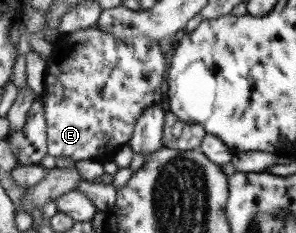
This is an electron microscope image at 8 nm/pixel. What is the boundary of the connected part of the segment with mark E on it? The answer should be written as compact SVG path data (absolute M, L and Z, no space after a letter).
M98 23L87 28L80 28L77 32L65 31L63 33L62 37L60 37L59 46L64 53L64 58L57 60L57 62L53 62L55 70L51 68L49 74L46 74L45 78L47 93L43 101L45 118L48 124L48 154L54 157L62 156L71 162L80 162L83 160L108 162L109 160L114 160L122 146L127 145L132 139L138 118L145 114L146 110L149 109L151 105L158 105L165 99L167 90L166 81L170 66L165 57L165 53L163 54L161 46L157 43L158 41L159 40L149 40L146 36L138 36L136 40L131 40L131 38L128 38L128 40L118 40L110 31L103 30L102 26L98 26Z

